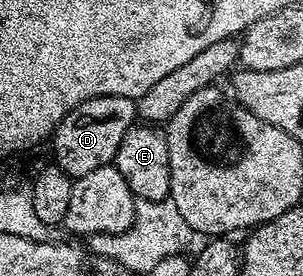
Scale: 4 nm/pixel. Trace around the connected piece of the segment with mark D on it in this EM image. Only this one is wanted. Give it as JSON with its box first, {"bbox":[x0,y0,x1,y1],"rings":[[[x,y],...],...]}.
{"bbox":[51,95,137,179],"rings":[[[104,95],[103,97],[95,97],[94,99],[83,101],[71,113],[67,113],[67,117],[63,117],[63,121],[55,128],[51,136],[53,155],[57,158],[58,163],[56,166],[73,179],[92,173],[94,169],[110,166],[116,160],[119,141],[123,141],[127,129],[134,126],[136,119],[137,104],[127,97]]]}

